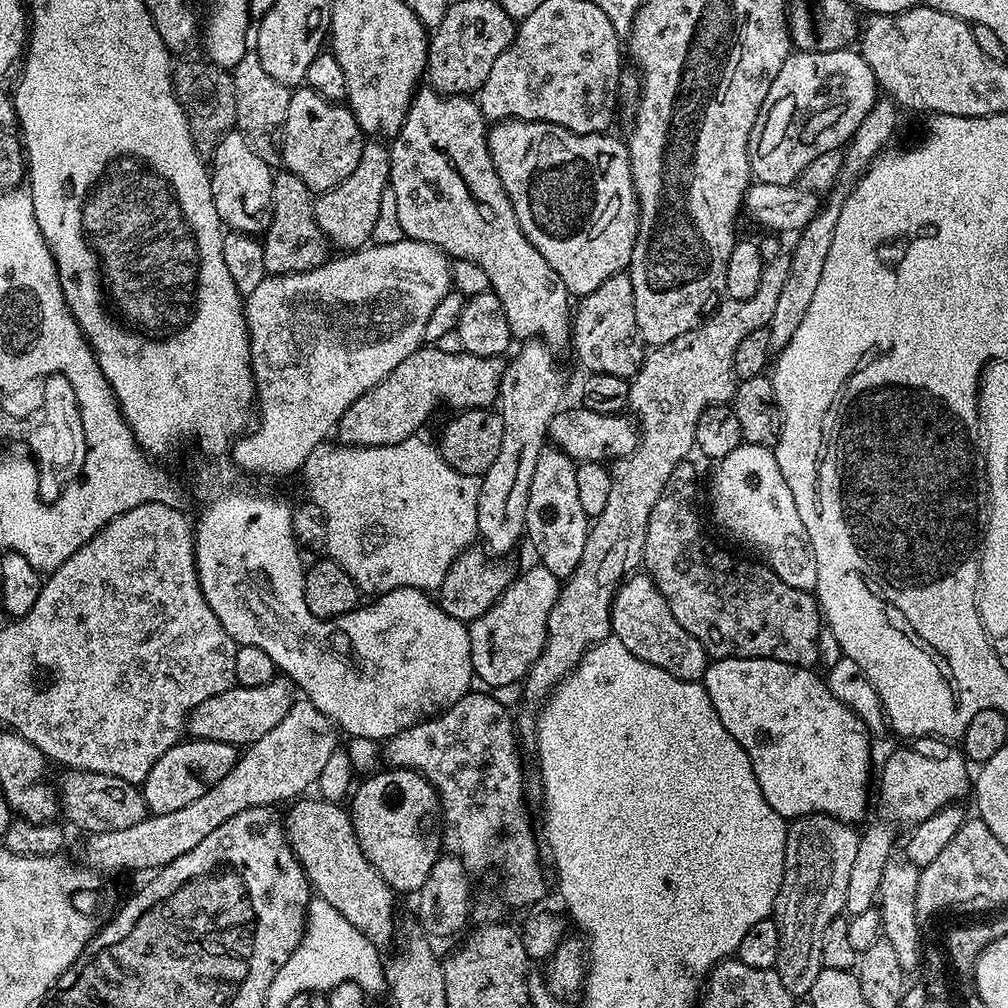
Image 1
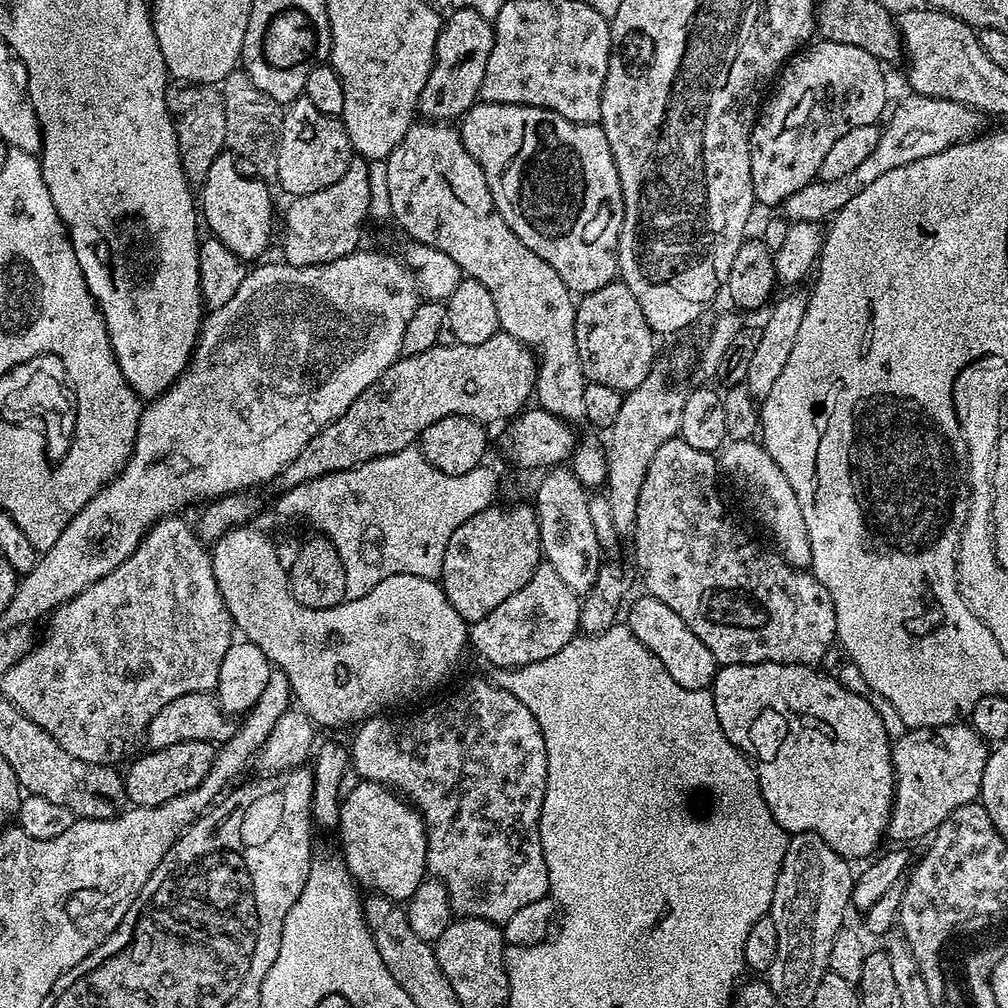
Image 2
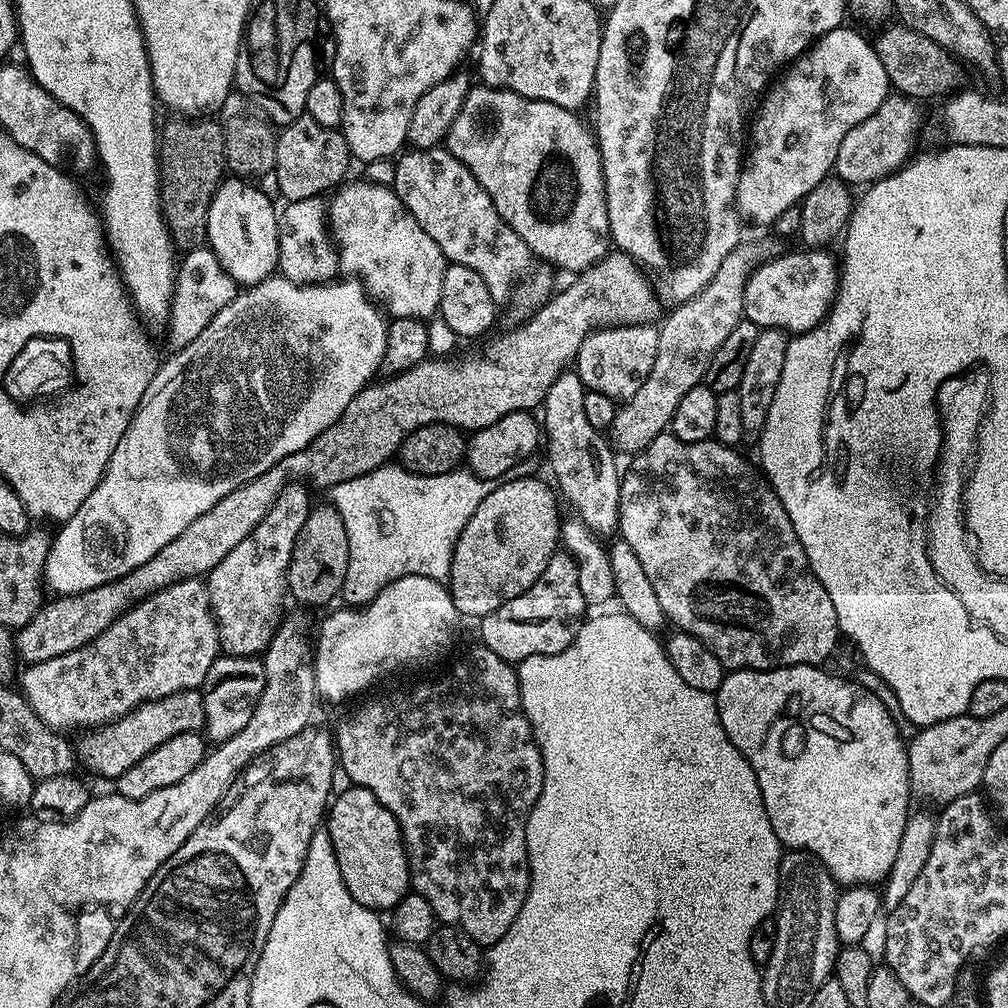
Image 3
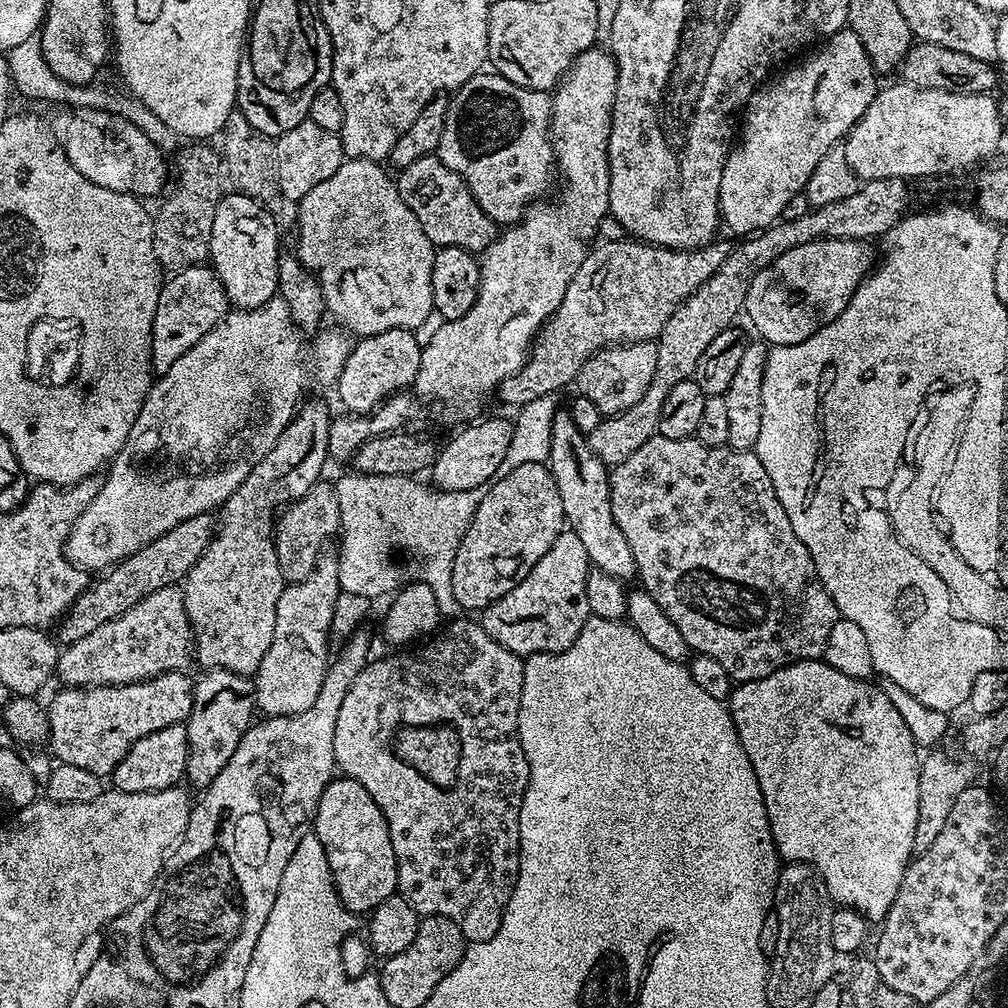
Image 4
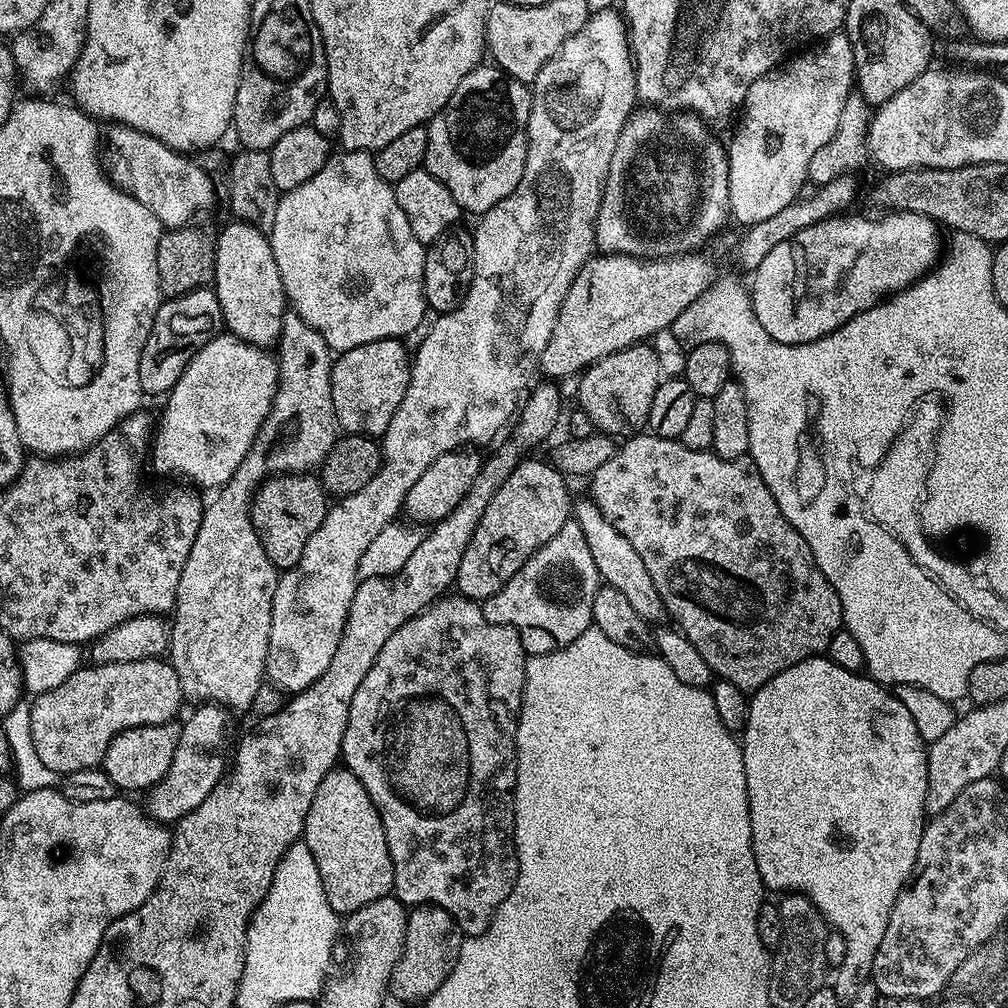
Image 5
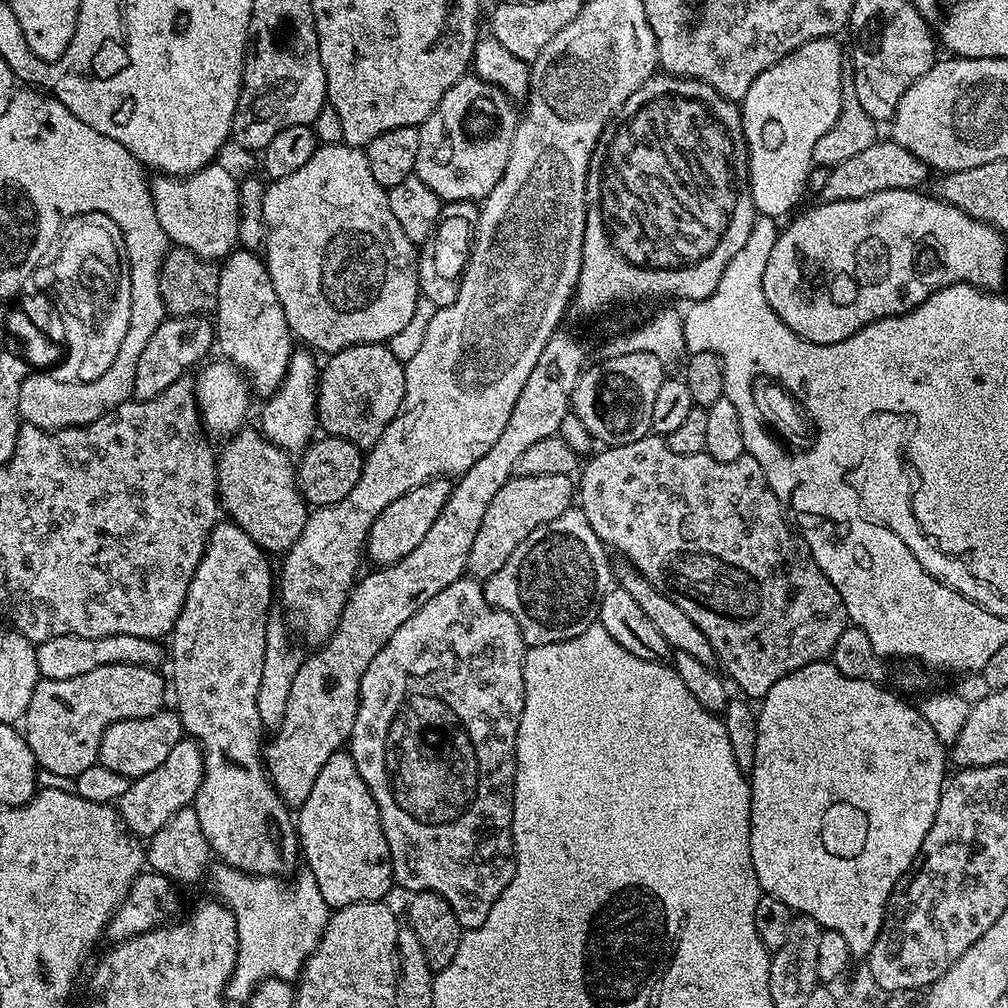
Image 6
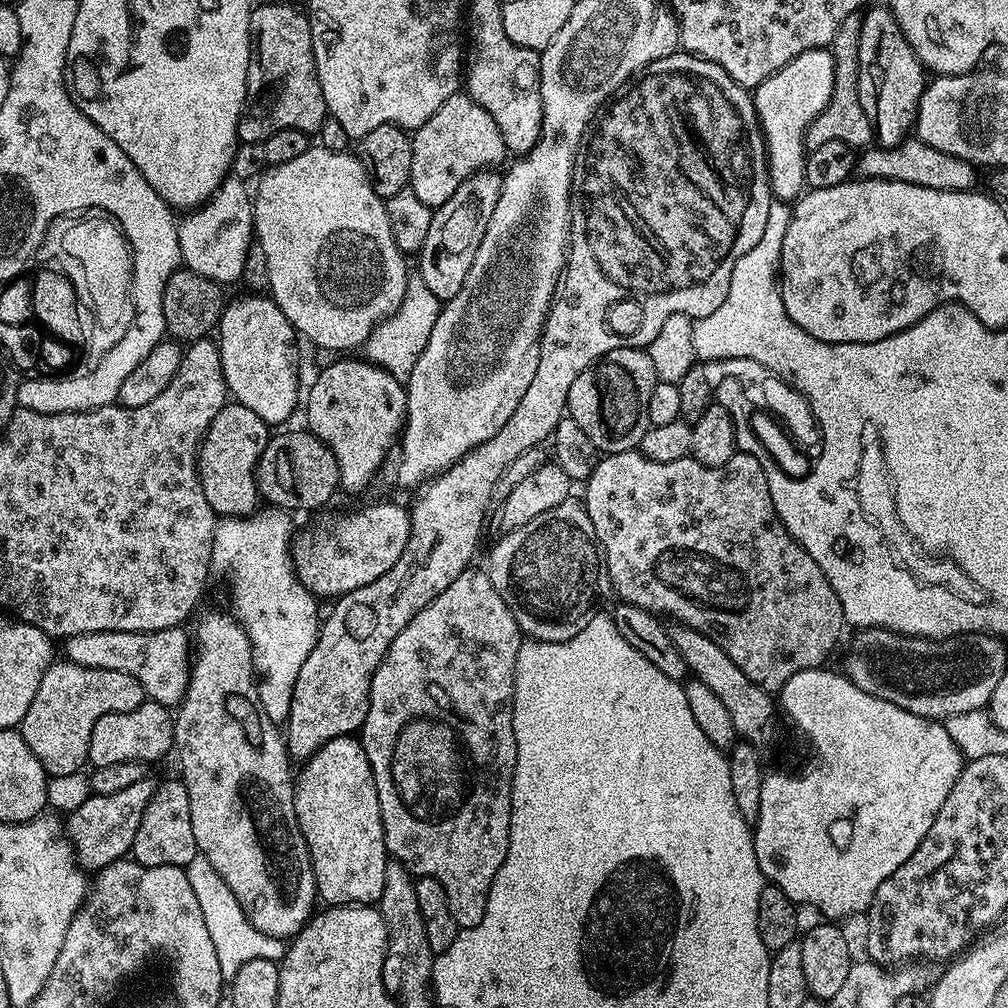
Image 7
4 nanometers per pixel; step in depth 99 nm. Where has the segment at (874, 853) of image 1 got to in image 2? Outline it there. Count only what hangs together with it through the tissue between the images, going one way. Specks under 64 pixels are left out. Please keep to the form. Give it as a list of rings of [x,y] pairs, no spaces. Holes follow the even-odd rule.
[[[968,722],[908,730],[904,737],[895,740],[892,769],[896,775],[896,797],[892,799],[887,839],[896,840],[892,842],[900,846],[907,845],[907,840],[923,841],[958,806],[973,803],[980,794],[989,753],[989,741],[980,737]]]

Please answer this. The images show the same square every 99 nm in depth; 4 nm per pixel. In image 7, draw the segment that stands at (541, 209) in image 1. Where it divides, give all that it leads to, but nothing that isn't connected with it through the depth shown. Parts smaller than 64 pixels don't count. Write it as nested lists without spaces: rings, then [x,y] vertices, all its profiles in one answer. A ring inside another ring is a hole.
[[[467,94],[446,98],[440,109],[429,120],[411,133],[412,157],[408,183],[426,206],[433,210],[442,207],[450,194],[476,172],[496,166],[506,156],[502,130],[490,114]]]

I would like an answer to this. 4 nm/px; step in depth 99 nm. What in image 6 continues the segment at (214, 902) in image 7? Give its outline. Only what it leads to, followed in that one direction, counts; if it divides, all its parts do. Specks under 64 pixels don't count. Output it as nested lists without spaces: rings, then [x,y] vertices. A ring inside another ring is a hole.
[[[223,862],[209,867],[206,884],[216,891],[215,899],[232,911],[238,930],[236,965],[226,989],[228,1000],[247,1002],[252,989],[269,976],[295,981],[316,948],[328,925],[330,909],[312,872],[301,871],[296,878],[292,885],[288,885],[275,876],[251,876]]]

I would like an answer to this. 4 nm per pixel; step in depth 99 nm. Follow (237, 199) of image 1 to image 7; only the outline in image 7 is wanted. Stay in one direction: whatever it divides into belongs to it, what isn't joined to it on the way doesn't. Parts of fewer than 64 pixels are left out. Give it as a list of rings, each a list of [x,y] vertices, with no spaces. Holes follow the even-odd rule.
[[[245,294],[240,296],[237,300],[229,299],[224,306],[224,312],[220,315],[220,322],[218,325],[218,343],[220,346],[220,361],[222,362],[222,370],[224,371],[224,381],[228,383],[228,391],[231,399],[235,403],[246,406],[246,410],[254,410],[254,414],[258,414],[258,418],[265,420],[270,426],[276,424],[284,424],[292,416],[292,411],[296,408],[296,403],[301,403],[302,388],[300,392],[300,352],[296,349],[296,340],[298,341],[298,333],[292,324],[286,318],[286,314],[282,314],[282,310],[274,301],[271,295],[268,294]]]

